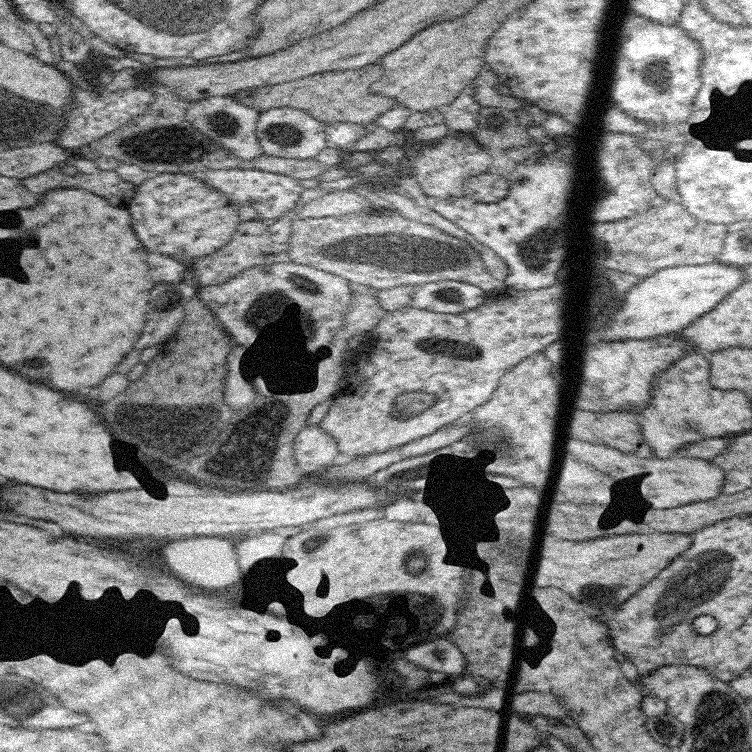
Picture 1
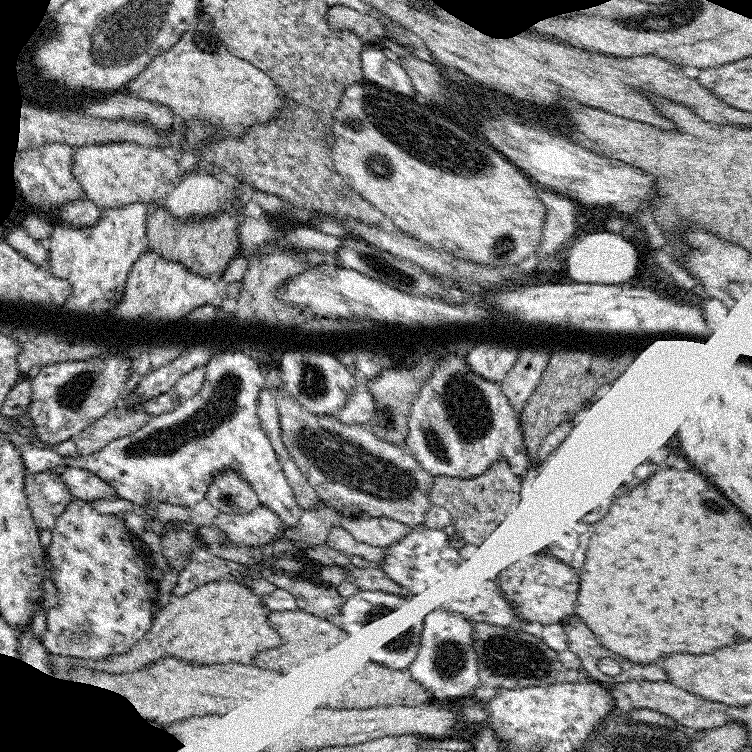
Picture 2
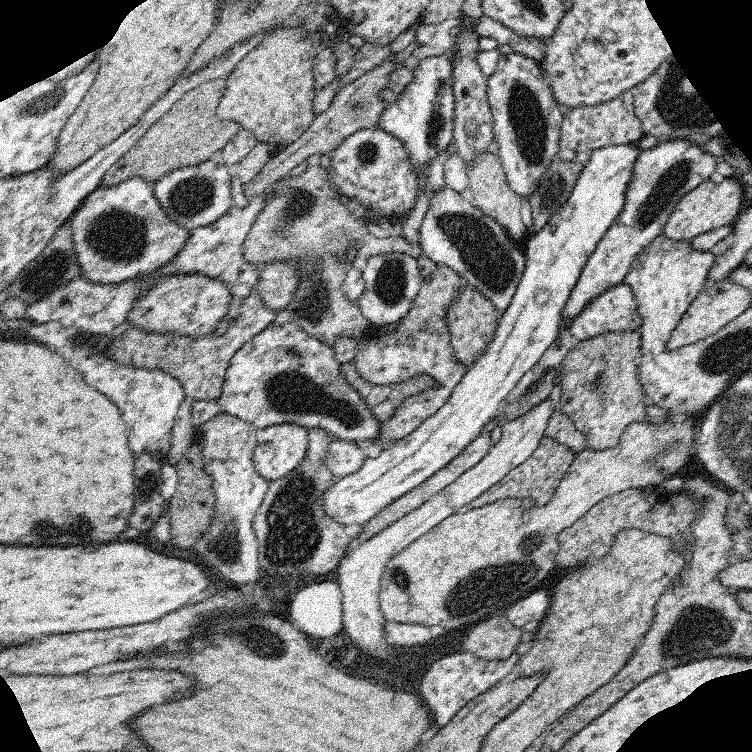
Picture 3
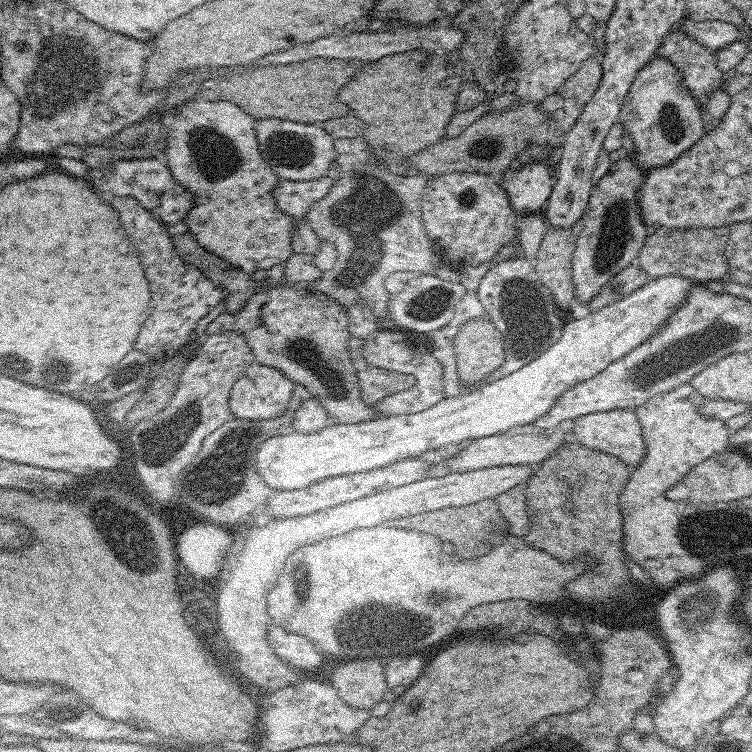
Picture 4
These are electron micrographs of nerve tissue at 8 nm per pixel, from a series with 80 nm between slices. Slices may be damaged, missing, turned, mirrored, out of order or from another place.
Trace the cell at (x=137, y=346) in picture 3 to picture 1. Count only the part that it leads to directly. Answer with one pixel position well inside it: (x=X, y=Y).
(x=251, y=247)

